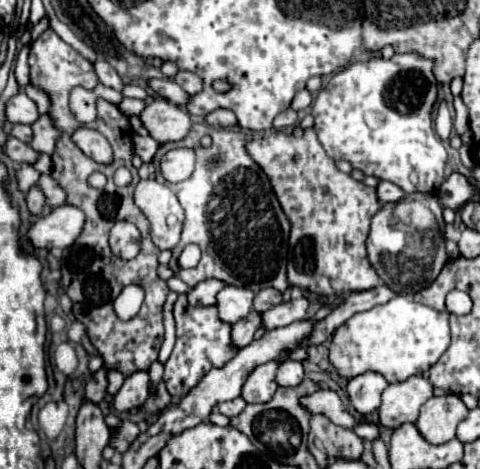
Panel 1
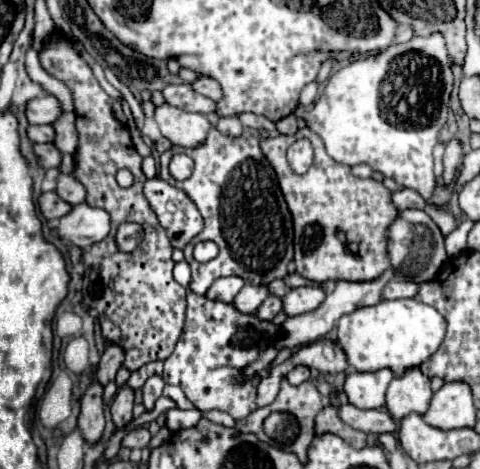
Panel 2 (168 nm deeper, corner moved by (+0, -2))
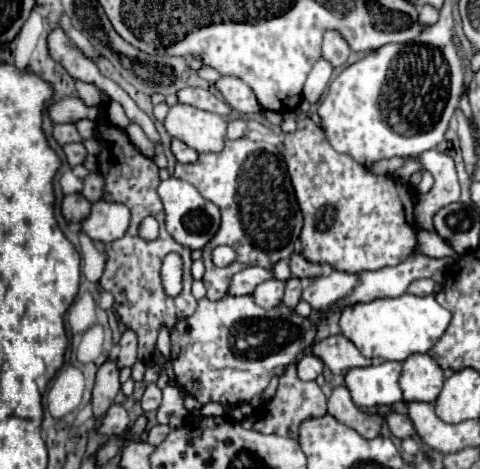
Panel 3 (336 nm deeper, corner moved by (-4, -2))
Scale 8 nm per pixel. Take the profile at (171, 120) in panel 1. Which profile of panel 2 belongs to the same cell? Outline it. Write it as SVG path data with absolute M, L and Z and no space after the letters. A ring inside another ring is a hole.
M163 104L155 110L155 122L165 138L183 148L201 146L213 128L205 114L193 114L171 104Z

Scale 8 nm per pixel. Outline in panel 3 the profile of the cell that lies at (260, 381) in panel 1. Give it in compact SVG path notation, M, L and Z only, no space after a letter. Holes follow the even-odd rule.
M343 334L329 336L321 342L315 342L313 344L313 356L321 358L323 364L333 374L345 374L351 368L361 368L361 366L371 366L373 364Z

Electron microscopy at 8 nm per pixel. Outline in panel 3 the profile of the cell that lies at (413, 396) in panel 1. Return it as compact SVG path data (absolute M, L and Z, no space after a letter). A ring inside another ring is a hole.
M413 354L403 362L403 372L399 378L399 386L403 390L403 402L435 402L441 388L443 388L443 370L435 364L435 360L429 354Z

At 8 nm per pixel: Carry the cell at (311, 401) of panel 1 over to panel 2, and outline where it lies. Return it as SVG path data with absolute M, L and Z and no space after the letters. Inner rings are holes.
M345 404L339 408L341 408L341 420L345 420L355 430L373 434L387 434L397 430L397 422L385 410L361 410L355 408L353 404Z

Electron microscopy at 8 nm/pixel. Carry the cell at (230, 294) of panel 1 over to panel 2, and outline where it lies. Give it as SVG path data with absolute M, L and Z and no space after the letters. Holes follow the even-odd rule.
M245 284L245 288L241 288L241 292L235 296L233 304L237 310L241 312L257 312L257 308L263 304L263 300L269 296L269 288L267 286L255 286L255 284Z

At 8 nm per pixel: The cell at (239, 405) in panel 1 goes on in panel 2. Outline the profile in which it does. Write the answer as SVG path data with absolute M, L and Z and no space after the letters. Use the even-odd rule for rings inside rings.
M191 294L187 298L185 328L173 354L165 360L163 380L179 386L199 410L221 410L235 420L247 418L257 410L255 398L261 376L255 374L243 380L243 368L257 360L259 354L279 338L283 338L283 328L271 320L259 320L257 314L243 314L233 304Z

